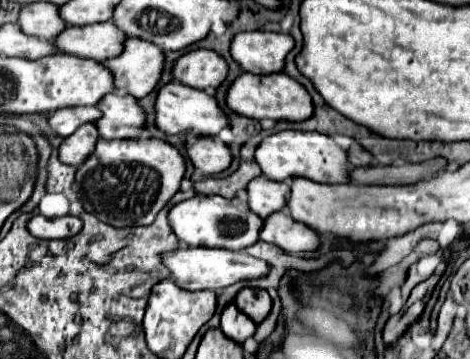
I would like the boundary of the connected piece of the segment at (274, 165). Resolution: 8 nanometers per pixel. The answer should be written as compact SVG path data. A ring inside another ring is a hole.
M279 131L263 139L257 147L255 159L263 175L271 181L285 181L293 177L305 177L317 183L351 183L351 169L347 163L347 153L327 135L317 131Z

